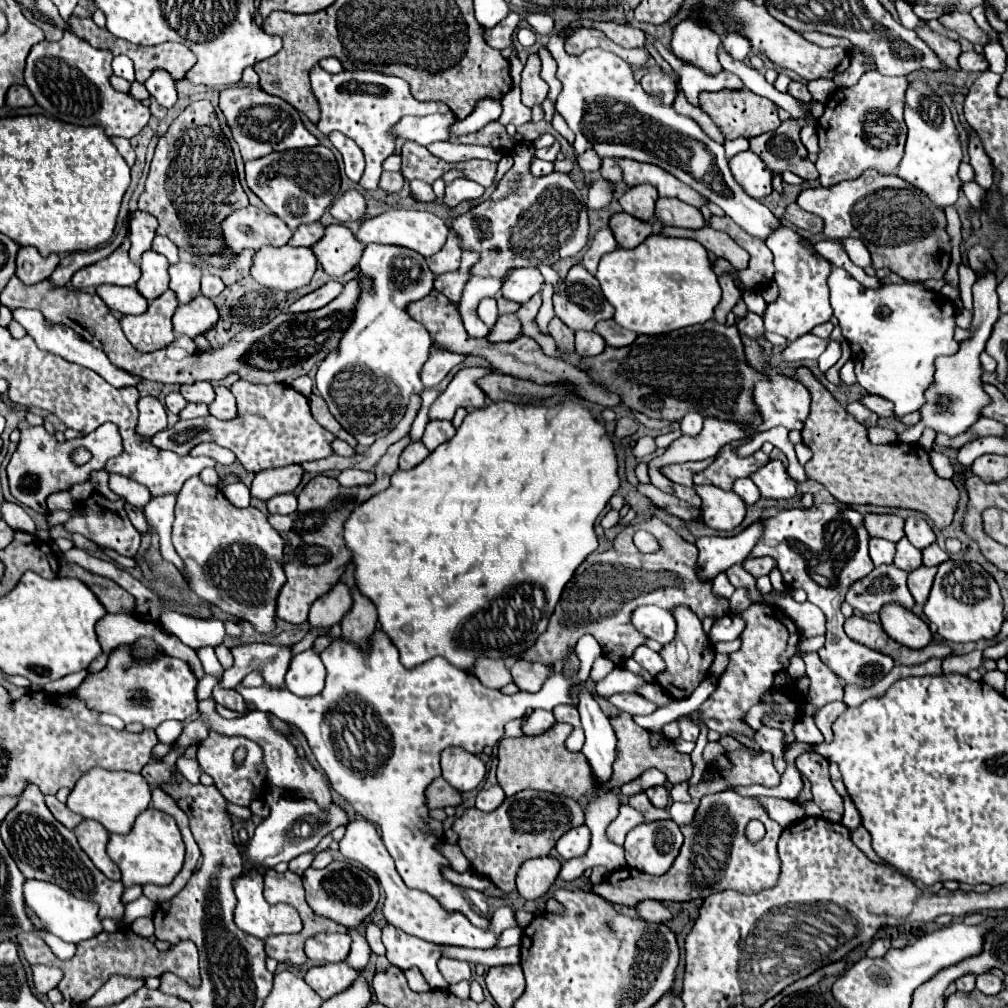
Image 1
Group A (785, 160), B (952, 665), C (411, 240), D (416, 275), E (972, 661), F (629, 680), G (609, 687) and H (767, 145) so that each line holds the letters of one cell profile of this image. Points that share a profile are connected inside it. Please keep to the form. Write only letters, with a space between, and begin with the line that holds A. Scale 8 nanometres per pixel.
A H
B E
C
D
F G

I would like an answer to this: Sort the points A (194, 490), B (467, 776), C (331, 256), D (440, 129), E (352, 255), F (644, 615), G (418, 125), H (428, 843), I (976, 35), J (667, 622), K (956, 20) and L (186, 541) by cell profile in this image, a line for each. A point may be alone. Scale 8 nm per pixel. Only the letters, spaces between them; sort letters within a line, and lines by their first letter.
A L
B
C E
D G
F J
H
I K

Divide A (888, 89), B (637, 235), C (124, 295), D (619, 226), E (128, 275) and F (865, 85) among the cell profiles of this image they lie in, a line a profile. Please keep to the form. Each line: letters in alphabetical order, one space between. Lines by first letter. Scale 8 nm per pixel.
A F
B D
C
E

